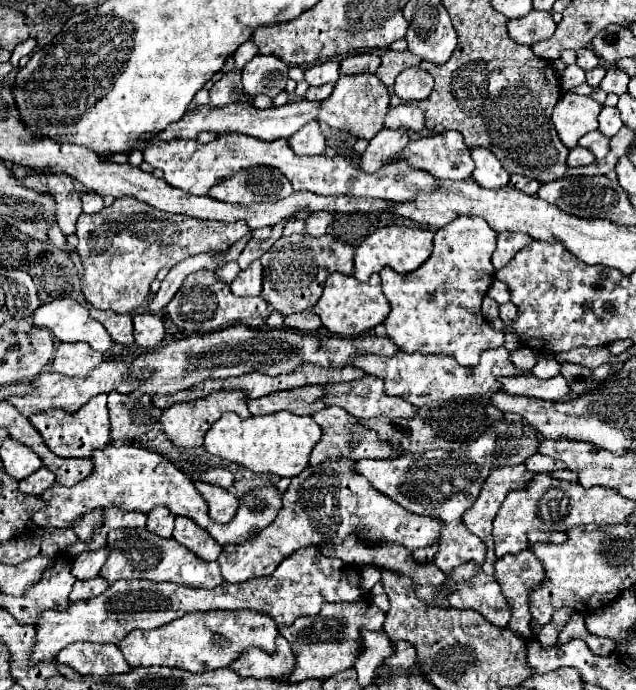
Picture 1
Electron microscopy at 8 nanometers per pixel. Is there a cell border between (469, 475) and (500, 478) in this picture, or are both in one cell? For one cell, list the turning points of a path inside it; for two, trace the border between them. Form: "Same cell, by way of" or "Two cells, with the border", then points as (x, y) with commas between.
Two cells, with the border (485, 557), (487, 554), (486, 544), (466, 528), (466, 525), (462, 522), (462, 516), (476, 501), (485, 479), (494, 468), (524, 463)

